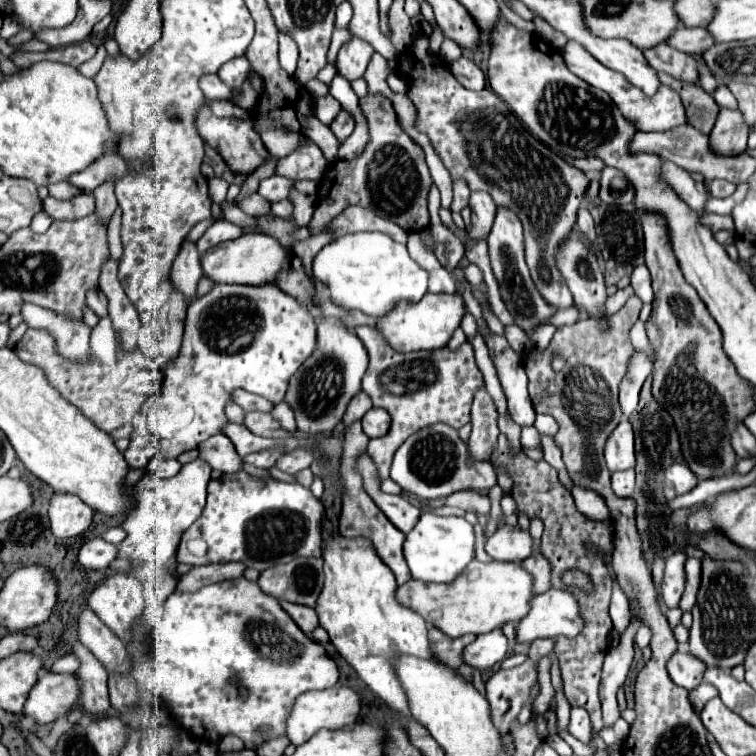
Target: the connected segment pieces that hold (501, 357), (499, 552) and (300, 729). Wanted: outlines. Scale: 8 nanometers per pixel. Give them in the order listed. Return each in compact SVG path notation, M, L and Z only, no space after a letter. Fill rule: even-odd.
M493 335L487 339L487 347L491 351L491 359L497 367L501 385L507 395L509 413L517 425L533 425L535 409L533 401L527 393L527 375L521 363L521 357L509 347L507 339Z
M503 525L485 543L485 551L499 561L525 561L533 555L533 543L535 539L527 529L521 529L519 525Z
M331 687L325 691L307 691L301 693L293 707L291 713L285 721L285 735L293 745L303 745L309 737L313 737L319 729L341 729L345 725L353 725L357 715L359 715L359 697L355 691L349 687Z

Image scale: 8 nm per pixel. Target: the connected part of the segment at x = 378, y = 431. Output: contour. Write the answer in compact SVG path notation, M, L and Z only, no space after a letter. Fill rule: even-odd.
M369 409L363 417L363 431L367 437L383 437L389 431L391 417L385 409Z

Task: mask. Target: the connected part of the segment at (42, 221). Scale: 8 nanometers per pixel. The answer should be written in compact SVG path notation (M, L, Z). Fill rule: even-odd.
M39 211L39 213L33 217L33 221L31 221L31 229L33 229L35 233L45 233L45 231L51 227L51 223L53 223L53 219L51 219L45 211Z

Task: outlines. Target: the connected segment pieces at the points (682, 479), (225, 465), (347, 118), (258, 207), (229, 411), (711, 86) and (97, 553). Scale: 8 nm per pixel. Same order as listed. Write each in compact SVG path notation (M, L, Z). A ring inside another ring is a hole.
M673 461L669 467L665 467L663 495L667 499L675 499L675 497L691 491L695 485L697 485L697 477L685 463Z
M213 435L207 441L201 443L201 455L203 461L211 465L211 469L221 473L239 473L243 471L241 457L237 455L233 443L225 435Z
M341 109L339 115L337 115L337 117L333 119L333 123L331 123L331 129L333 129L333 133L337 135L339 141L345 141L345 139L353 133L353 129L355 129L355 119L353 119L353 115L351 115L347 109Z
M253 193L239 201L239 209L245 211L247 215L265 215L265 213L269 213L269 201L265 201L261 195Z
M229 401L226 408L225 413L230 422L243 424L243 419L245 417L245 411L238 406L233 401Z
M704 68L700 73L700 85L705 91L712 94L715 89L719 86L715 77L711 74L708 68Z
M95 537L91 541L87 541L81 551L79 551L79 563L85 567L85 569L107 569L113 561L115 561L115 555L117 555L117 547L107 543L105 539L101 537Z

